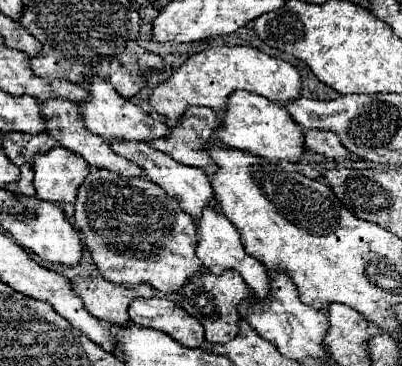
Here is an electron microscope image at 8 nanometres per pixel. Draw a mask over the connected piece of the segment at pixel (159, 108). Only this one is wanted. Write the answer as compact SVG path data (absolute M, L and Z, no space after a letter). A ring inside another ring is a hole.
M215 45L201 53L191 55L165 81L157 83L151 89L149 103L157 113L165 115L171 125L175 125L175 121L181 117L187 105L205 105L219 111L221 105L225 105L225 97L235 89L245 89L245 91L263 95L269 101L285 103L299 97L301 77L293 65L285 63L283 59L275 59L255 47L243 47L243 45L217 47Z

